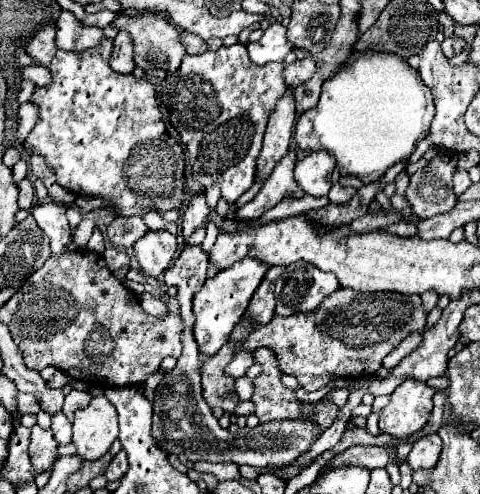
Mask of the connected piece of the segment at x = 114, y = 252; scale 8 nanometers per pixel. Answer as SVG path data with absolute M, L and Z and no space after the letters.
M116 248L106 249L103 258L106 260L107 268L112 272L116 272L118 268L122 268L124 264L130 262L130 258L128 258L124 252L120 252L120 250Z

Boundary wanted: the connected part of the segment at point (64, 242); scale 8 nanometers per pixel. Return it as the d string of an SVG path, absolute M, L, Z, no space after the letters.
M38 202L32 208L32 216L38 222L38 226L48 234L52 254L60 254L66 250L72 250L70 244L70 230L66 220L66 206L58 202Z

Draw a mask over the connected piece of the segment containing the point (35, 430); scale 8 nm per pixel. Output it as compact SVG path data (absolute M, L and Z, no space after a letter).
M32 426L30 434L30 460L32 472L38 476L42 472L50 472L58 458L58 444L52 436L52 430L44 430L40 426Z

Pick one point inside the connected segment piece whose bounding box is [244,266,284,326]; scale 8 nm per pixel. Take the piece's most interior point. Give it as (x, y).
(261, 309)

